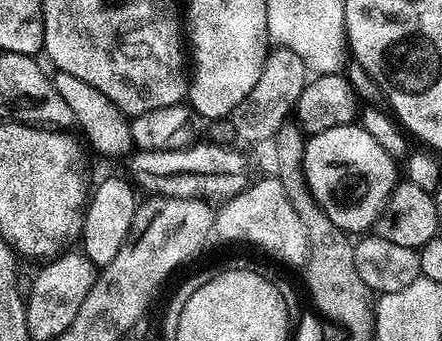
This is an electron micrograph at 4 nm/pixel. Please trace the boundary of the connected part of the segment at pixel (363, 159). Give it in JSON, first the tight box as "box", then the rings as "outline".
{"box":[305,122,401,234],"outline":[[[359,122],[310,133],[306,142],[305,182],[329,222],[348,234],[363,234],[374,229],[401,176],[400,169],[399,172],[395,169],[394,158],[387,153],[390,152],[388,145],[380,138],[372,138]]]}

